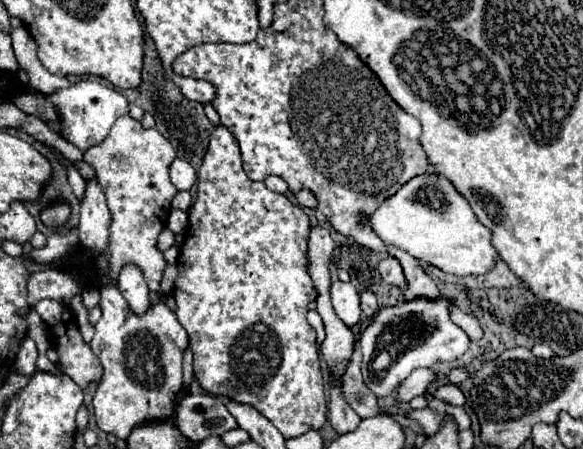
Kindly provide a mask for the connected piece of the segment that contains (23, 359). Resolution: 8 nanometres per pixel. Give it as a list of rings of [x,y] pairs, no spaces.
[[[26,337],[20,345],[20,351],[16,355],[16,371],[18,373],[24,373],[24,375],[32,375],[36,371],[36,357],[38,357],[38,351],[36,351],[36,343]]]

